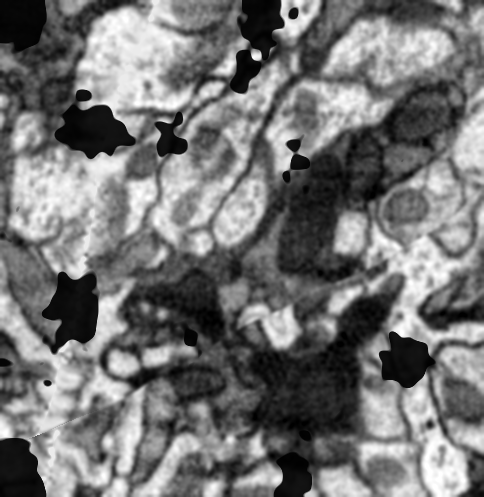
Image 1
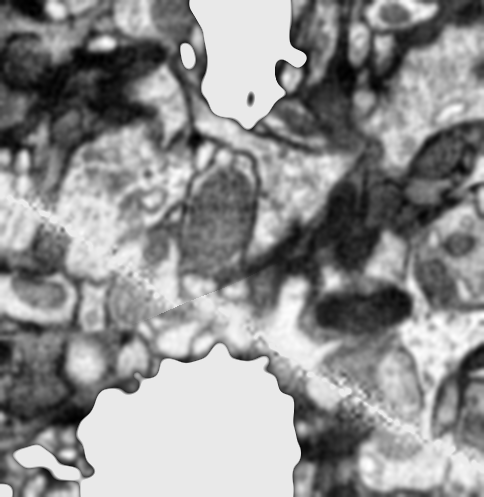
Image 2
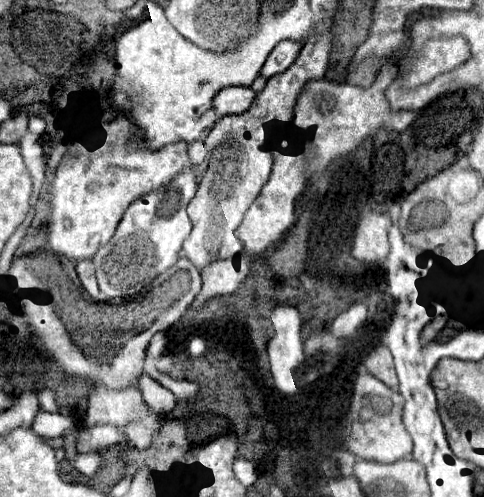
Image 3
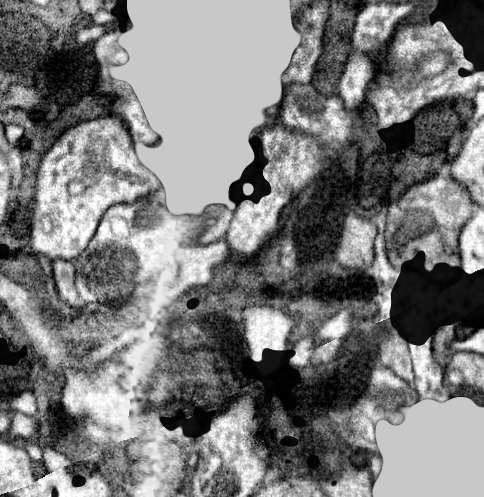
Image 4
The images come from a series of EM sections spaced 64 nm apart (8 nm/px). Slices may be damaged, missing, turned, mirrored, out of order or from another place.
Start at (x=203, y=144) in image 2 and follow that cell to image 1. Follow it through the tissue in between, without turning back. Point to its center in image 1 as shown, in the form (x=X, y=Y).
(x=116, y=198)

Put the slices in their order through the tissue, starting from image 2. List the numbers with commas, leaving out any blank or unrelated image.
2, 4, 3, 1

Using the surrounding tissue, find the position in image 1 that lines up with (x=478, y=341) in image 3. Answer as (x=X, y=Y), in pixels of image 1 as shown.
(x=470, y=322)

